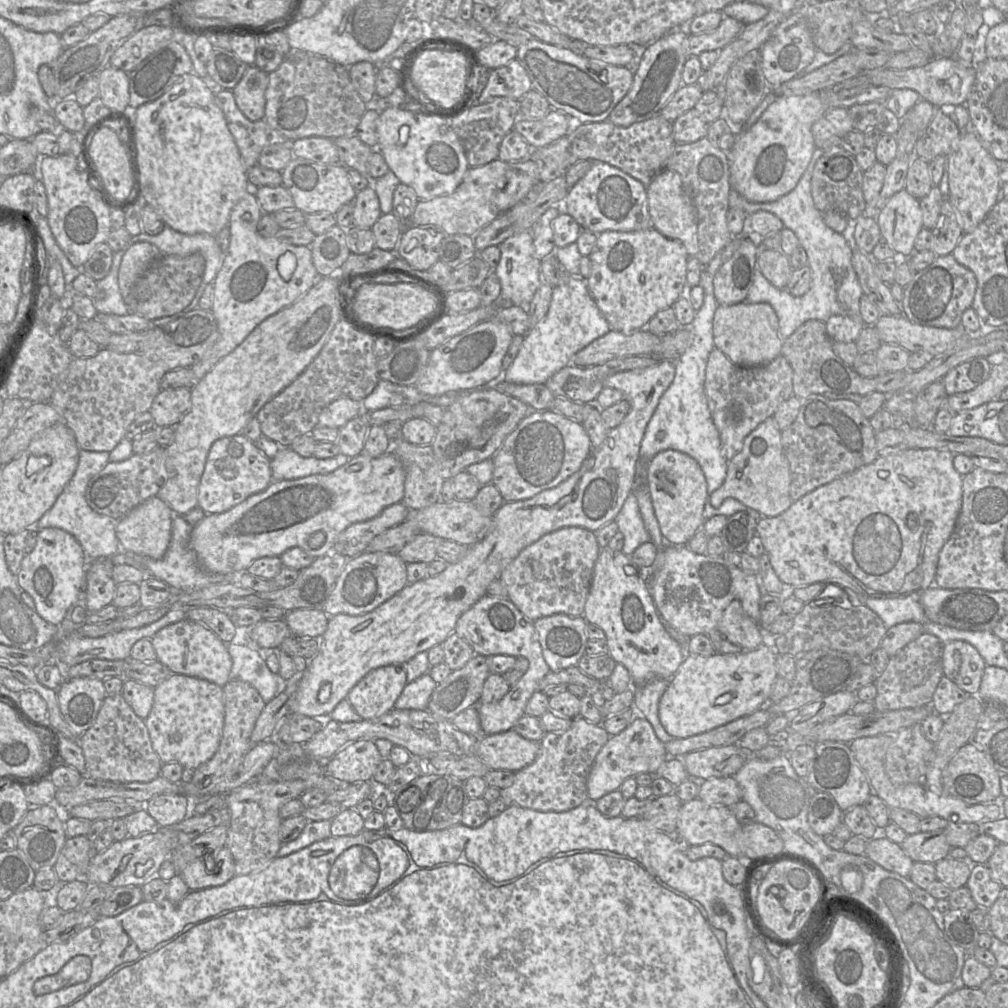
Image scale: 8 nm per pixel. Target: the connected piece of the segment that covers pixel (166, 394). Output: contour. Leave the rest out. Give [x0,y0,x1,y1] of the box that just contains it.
[150,388,191,428]

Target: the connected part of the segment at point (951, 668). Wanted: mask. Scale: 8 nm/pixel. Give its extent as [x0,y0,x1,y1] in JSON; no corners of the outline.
[944,640,985,695]

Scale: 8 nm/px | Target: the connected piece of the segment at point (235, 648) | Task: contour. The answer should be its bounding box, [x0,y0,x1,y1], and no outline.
[227,643,285,703]

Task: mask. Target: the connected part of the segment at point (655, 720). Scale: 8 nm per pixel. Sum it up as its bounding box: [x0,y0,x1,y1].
[633,678,673,744]

